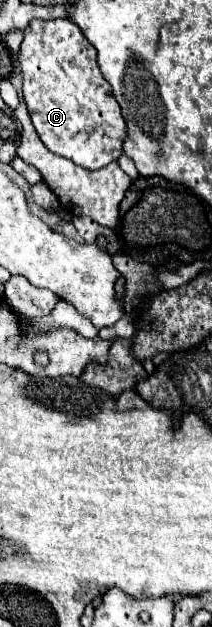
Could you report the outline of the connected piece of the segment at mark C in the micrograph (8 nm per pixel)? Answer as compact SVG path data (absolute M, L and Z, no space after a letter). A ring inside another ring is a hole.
M35 19L25 29L23 95L31 121L51 153L71 159L85 169L101 169L121 157L125 121L119 103L99 71L95 47L91 47L81 29L69 19Z

